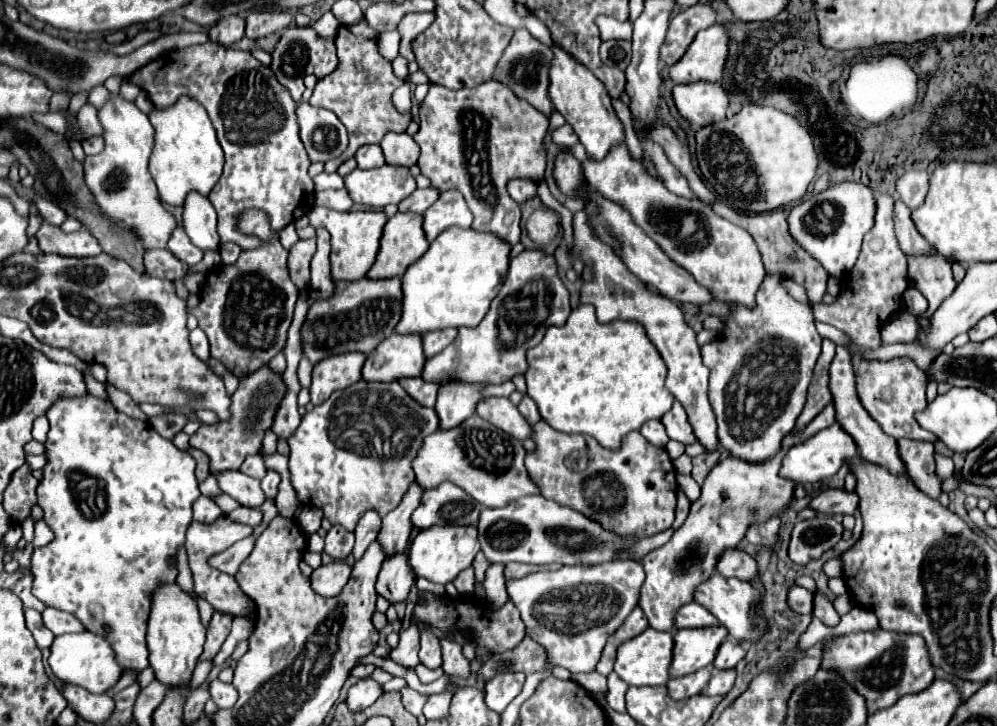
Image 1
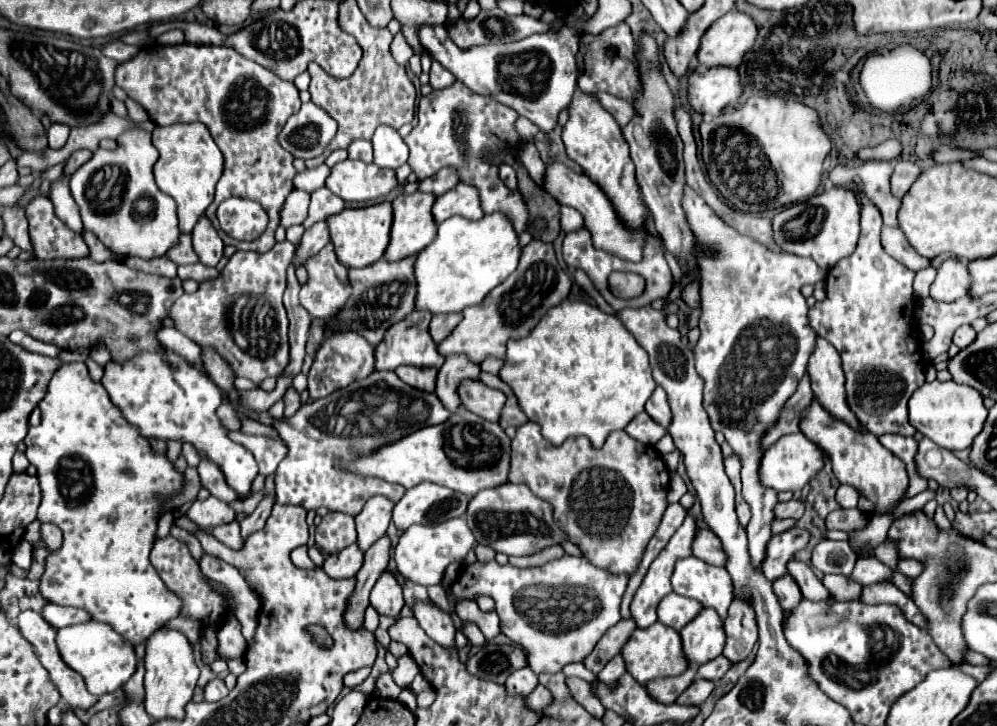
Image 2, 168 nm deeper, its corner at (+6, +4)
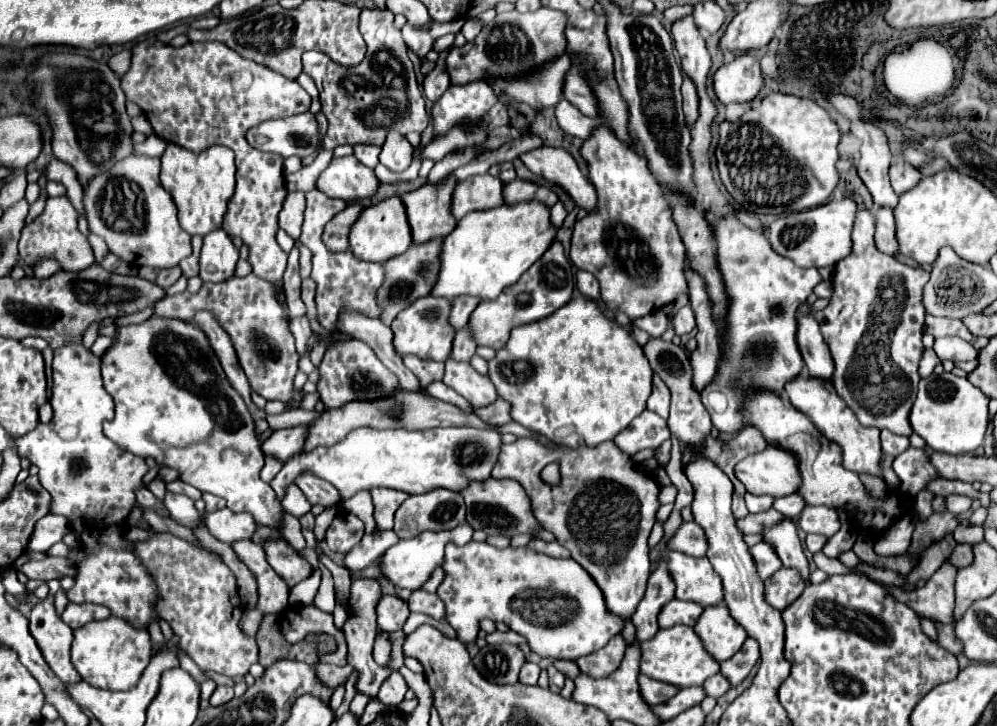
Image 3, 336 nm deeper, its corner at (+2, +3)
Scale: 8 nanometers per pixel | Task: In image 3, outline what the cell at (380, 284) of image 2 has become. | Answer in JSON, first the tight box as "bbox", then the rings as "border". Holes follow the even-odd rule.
{"bbox":[378,237,442,325],"border":[[[442,237],[420,245],[412,245],[406,253],[386,261],[386,279],[378,291],[378,299],[384,309],[382,323],[390,325],[400,311],[412,305],[418,297],[430,293],[430,285],[434,285],[434,277],[438,277],[438,249],[442,249]]]}

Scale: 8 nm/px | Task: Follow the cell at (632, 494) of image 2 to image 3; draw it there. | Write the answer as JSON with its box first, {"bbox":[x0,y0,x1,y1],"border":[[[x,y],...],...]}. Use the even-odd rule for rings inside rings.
{"bbox":[492,439,660,621],"border":[[[518,439],[512,445],[504,445],[498,453],[498,461],[492,469],[492,477],[510,477],[516,479],[530,497],[530,505],[534,509],[534,517],[538,517],[538,523],[556,535],[556,541],[566,547],[572,553],[572,559],[578,561],[596,581],[600,587],[606,609],[620,617],[622,621],[630,619],[634,615],[634,609],[638,607],[638,601],[644,595],[646,581],[650,575],[650,559],[648,559],[648,535],[654,527],[656,511],[660,507],[658,503],[658,491],[660,485],[654,481],[650,473],[636,471],[630,463],[628,455],[622,453],[612,441],[606,441],[594,449],[588,449],[586,445],[580,445],[578,449],[548,449],[540,445],[534,439]],[[548,463],[560,463],[560,483],[548,485],[540,479],[540,471]]]}

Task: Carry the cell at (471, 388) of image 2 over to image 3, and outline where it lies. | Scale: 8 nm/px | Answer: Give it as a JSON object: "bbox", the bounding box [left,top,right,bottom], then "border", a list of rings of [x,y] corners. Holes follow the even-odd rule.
{"bbox":[442,359,498,407],"border":[[[448,359],[442,381],[456,393],[460,393],[472,407],[484,407],[490,405],[490,401],[494,403],[498,399],[498,393],[488,377],[474,371],[470,363]]]}

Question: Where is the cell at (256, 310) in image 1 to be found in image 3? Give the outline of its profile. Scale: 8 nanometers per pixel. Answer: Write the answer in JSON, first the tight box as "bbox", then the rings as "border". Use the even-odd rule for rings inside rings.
{"bbox":[156,277,304,407],"border":[[[232,277],[224,283],[204,283],[198,293],[180,293],[164,297],[156,303],[156,313],[164,317],[176,317],[188,321],[198,309],[214,311],[222,327],[230,335],[234,349],[238,353],[240,365],[248,377],[252,391],[262,395],[268,401],[282,401],[286,407],[300,407],[304,391],[294,389],[294,375],[298,371],[296,363],[300,359],[294,337],[284,321],[282,305],[274,297],[274,287],[266,281],[252,281],[248,277]]]}

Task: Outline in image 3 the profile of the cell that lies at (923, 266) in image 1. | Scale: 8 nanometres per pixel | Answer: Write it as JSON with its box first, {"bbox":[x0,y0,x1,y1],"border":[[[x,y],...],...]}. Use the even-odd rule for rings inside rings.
{"bbox":[874,207,898,255],"border":[[[882,207],[882,209],[874,209],[874,219],[876,219],[876,249],[892,255],[898,251],[898,243],[896,243],[896,233],[894,233],[894,215],[890,207]]]}

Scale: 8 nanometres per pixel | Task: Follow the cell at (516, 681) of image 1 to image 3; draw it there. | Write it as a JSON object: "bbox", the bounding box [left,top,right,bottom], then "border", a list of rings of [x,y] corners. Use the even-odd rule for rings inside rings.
{"bbox":[520,663,540,685],"border":[[[524,663],[522,671],[520,671],[520,683],[536,685],[538,683],[538,675],[540,675],[540,667],[536,663]]]}

